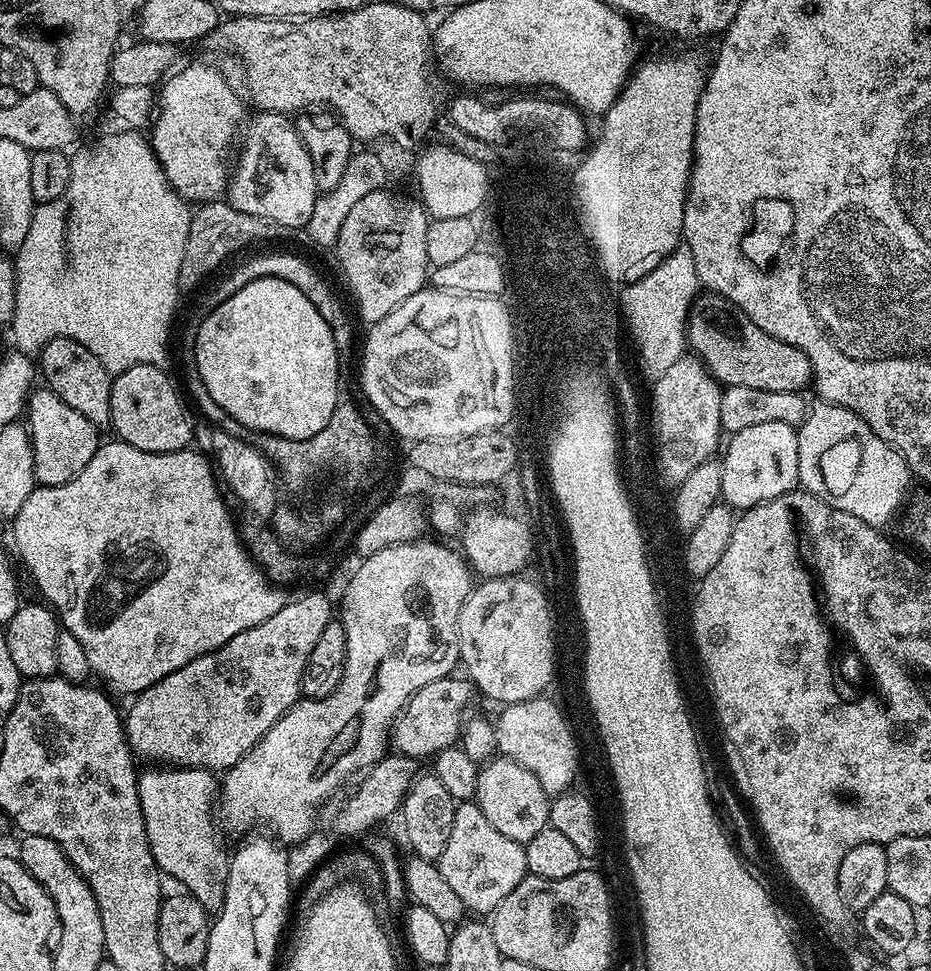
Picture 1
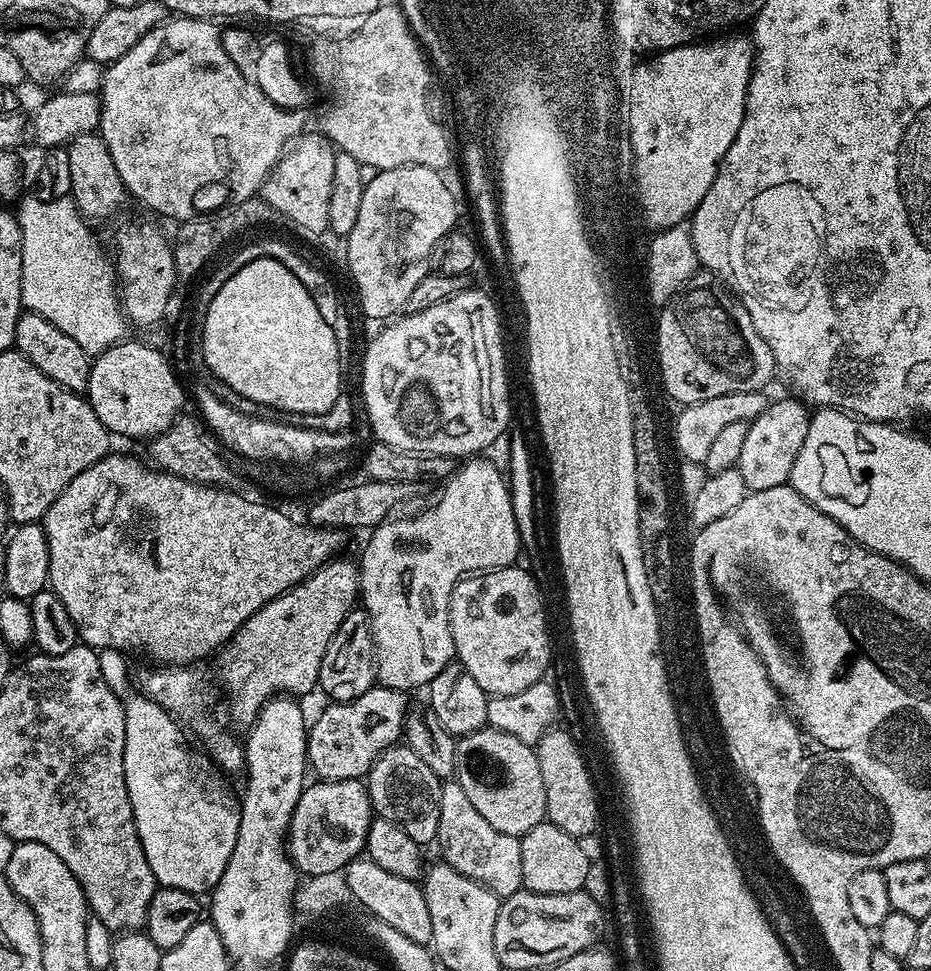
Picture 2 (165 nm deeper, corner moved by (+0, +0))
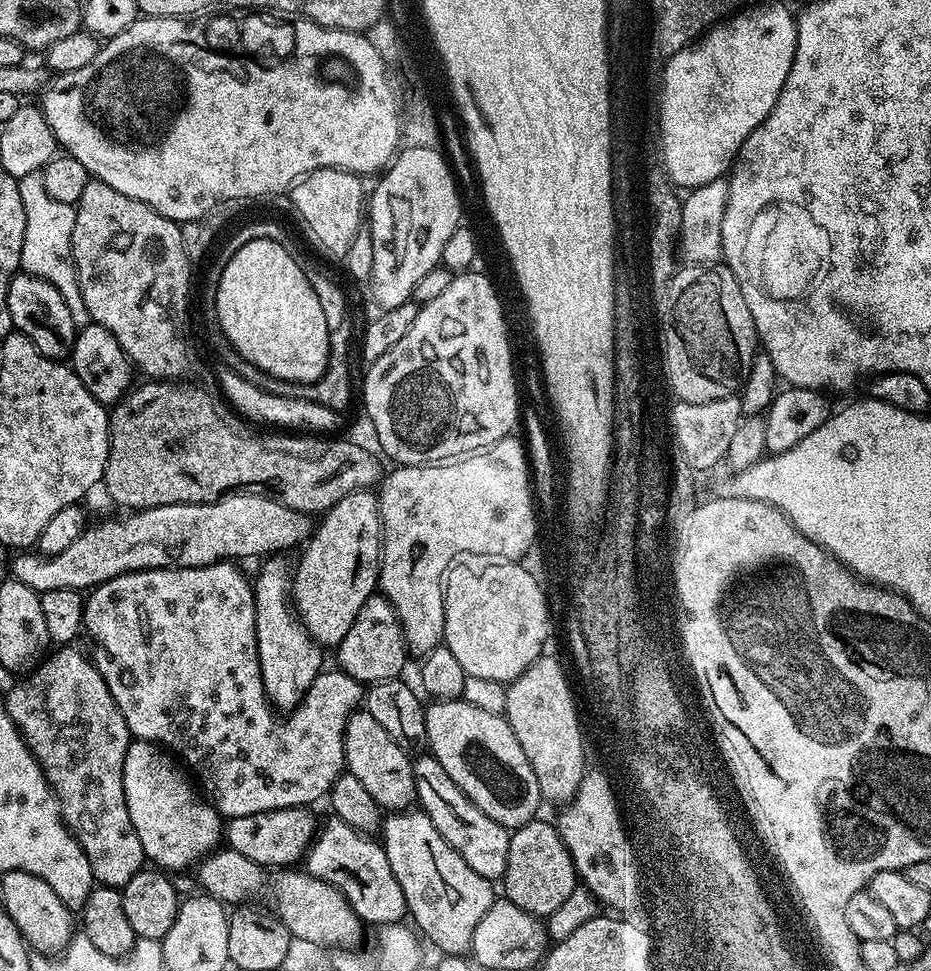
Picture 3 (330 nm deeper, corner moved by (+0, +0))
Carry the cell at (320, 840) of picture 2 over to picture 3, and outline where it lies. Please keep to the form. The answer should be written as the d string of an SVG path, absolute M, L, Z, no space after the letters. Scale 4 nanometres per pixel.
M305 806L302 808L283 808L282 810L274 810L273 812L250 814L249 816L233 816L226 824L227 847L268 870L271 870L271 868L284 870L289 866L299 865L296 863L299 860L301 863L307 857L308 850L312 847L314 839L314 827L312 828L312 823L315 822L316 816L312 811L311 807Z

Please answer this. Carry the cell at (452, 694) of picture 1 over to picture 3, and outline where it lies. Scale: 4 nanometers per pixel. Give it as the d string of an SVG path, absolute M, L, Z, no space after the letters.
M220 560L217 564L207 564L197 568L145 568L142 572L124 572L120 576L110 578L105 584L96 585L87 593L84 602L83 631L86 636L88 632L89 638L92 639L90 659L96 665L98 674L102 674L118 710L122 710L122 718L126 722L129 733L137 740L147 740L148 743L175 754L183 761L186 768L186 763L188 763L187 771L195 777L198 784L198 779L200 779L199 787L202 789L203 795L224 818L262 814L283 808L302 808L315 805L315 800L323 801L334 786L336 779L346 771L344 767L344 727L353 712L361 707L366 695L365 685L361 684L359 680L350 678L345 672L322 670L318 674L318 678L314 678L310 690L302 698L299 706L283 718L278 715L277 709L272 707L264 692L260 677L258 646L256 645L256 594L249 577L247 580L243 570L236 564L239 563L232 560Z

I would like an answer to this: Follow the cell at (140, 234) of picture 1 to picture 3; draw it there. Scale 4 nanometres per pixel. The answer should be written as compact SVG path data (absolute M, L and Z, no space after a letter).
M40 172L19 177L22 194L22 210L26 210L26 238L22 242L20 266L32 276L42 278L62 294L66 306L70 306L70 318L77 326L89 323L86 302L82 302L82 290L78 282L76 267L72 261L72 231L76 225L76 209L71 204L54 202L46 194Z

